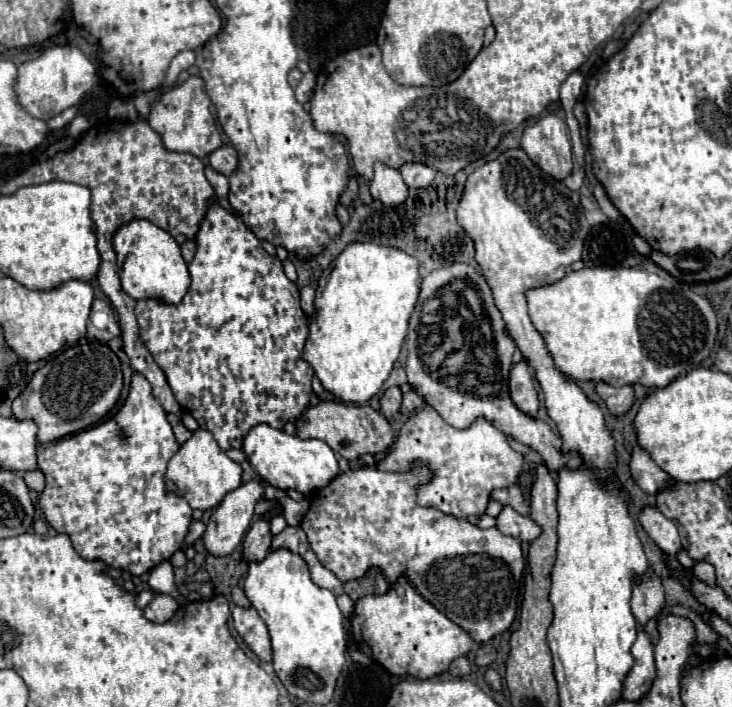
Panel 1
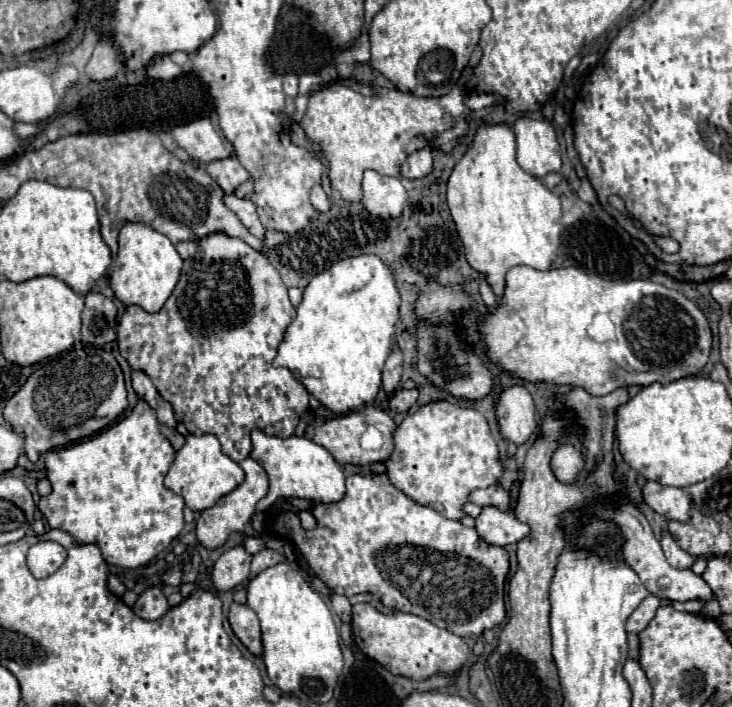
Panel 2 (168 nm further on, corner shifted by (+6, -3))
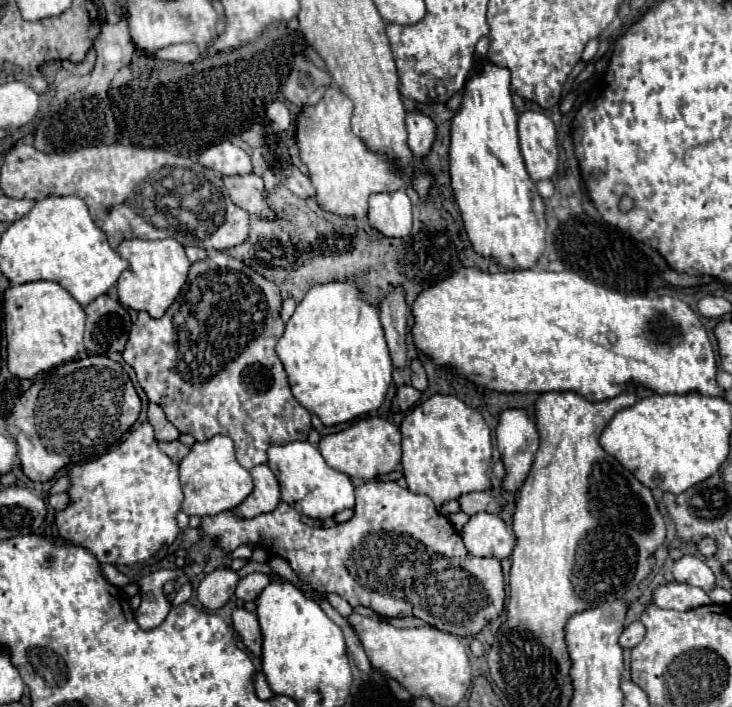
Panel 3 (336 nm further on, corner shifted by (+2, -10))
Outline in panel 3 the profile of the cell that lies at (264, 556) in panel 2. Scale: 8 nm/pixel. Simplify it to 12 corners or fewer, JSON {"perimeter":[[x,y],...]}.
{"perimeter":[[252,572],[238,582],[236,596],[256,600],[270,576]]}

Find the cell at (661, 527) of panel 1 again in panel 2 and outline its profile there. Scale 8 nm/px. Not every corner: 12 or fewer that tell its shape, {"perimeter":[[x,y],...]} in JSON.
{"perimeter":[[664,533],[664,555],[672,567],[690,569],[696,555],[688,555]]}

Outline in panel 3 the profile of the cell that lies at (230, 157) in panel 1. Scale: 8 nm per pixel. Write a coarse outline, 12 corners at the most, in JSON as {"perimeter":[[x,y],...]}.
{"perimeter":[[256,174],[222,176],[236,206],[272,218]]}

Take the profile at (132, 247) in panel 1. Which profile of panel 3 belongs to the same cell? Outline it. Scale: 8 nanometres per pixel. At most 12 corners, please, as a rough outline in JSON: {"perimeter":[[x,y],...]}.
{"perimeter":[[130,238],[120,304],[162,318],[188,276],[184,246]]}

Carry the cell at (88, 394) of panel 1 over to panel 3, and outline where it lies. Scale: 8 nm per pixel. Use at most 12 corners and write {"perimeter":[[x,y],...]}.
{"perimeter":[[118,362],[38,376],[6,418],[24,474],[48,482],[138,420]]}

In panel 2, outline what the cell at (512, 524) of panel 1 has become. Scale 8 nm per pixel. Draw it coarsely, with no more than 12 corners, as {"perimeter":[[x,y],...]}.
{"perimeter":[[484,507],[474,529],[488,545],[518,543],[530,533],[512,513]]}

